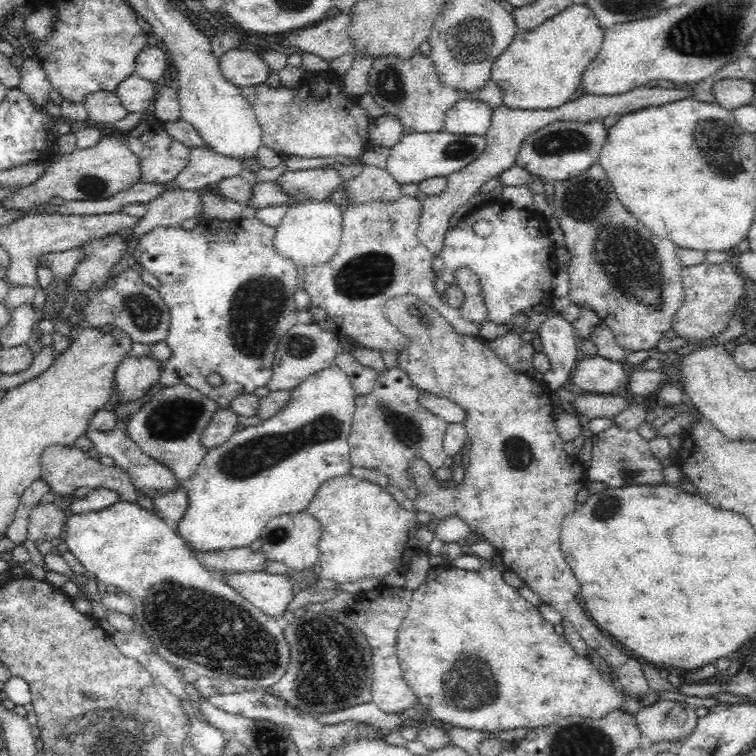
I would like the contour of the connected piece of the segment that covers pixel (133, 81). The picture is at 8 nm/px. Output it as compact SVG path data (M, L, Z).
M135 72L118 83L116 96L129 113L150 113L155 94L153 83L140 78Z

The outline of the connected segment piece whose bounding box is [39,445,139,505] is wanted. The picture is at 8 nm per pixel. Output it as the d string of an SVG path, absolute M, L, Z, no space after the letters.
M51 445L50 448L43 449L43 453L39 457L39 468L42 480L52 490L54 494L60 496L70 496L77 488L88 486L90 489L108 488L113 492L120 494L123 501L129 501L132 504L139 502L139 492L132 485L127 472L124 472L118 466L104 466L96 459L92 460L86 452L74 446Z

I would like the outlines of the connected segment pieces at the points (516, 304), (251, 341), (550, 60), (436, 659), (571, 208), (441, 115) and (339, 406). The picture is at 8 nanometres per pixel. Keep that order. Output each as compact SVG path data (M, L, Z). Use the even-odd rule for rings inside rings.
M498 201L492 202L491 204L482 205L481 207L476 207L474 210L456 227L453 229L448 229L446 231L444 240L442 242L442 250L440 252L440 259L439 259L439 269L443 272L443 278L445 280L444 287L442 290L446 293L448 297L447 303L452 306L452 308L459 309L462 306L464 296L459 284L457 284L457 278L455 277L456 271L458 269L468 269L478 277L478 283L480 283L480 295L482 295L482 301L484 301L484 305L486 305L486 318L496 324L504 324L510 323L510 318L512 318L512 314L516 314L516 312L522 312L526 310L526 308L534 308L537 304L542 304L542 300L549 301L548 304L551 305L551 301L553 300L553 272L558 267L557 260L555 259L554 251L555 247L553 246L552 242L550 242L549 235L549 227L547 226L548 221L542 217L542 215L536 213L534 210L518 210L516 208L512 208L509 204L505 201ZM478 220L488 220L490 224L493 226L493 231L490 235L486 237L480 237L474 233L472 226L474 226L474 222L478 222Z
M201 218L199 225L192 231L182 229L182 227L158 227L150 229L145 235L138 239L134 248L131 249L131 256L128 264L133 265L141 264L144 266L154 278L159 282L157 291L162 295L164 302L169 308L171 315L171 323L169 326L168 334L164 342L168 345L172 355L165 362L163 366L160 385L162 388L171 388L172 385L176 386L180 382L189 385L197 392L204 393L206 397L212 398L217 403L219 409L227 409L228 404L236 398L236 396L253 394L257 388L266 387L267 383L273 374L274 358L276 356L276 349L282 340L282 336L286 334L298 323L297 312L299 311L294 294L296 294L296 284L298 284L298 277L296 273L296 265L290 259L278 256L274 248L273 238L275 229L270 228L262 221L256 218L250 219L236 219L232 221L221 221ZM211 375L219 375L223 379L222 386L212 386L208 383L207 379Z
M572 4L533 30L516 33L490 68L489 80L504 92L502 104L518 110L558 108L572 101L583 72L600 52L603 32L597 17L583 4Z
M496 559L494 565L495 569L484 566L477 571L468 571L451 566L431 567L423 584L413 590L409 611L397 634L397 657L403 677L418 697L419 703L415 708L419 711L420 706L426 704L431 710L430 719L433 723L446 727L454 725L460 726L460 728L474 728L474 730L488 733L508 732L508 730L514 730L515 728L535 729L545 727L555 720L571 716L598 719L618 710L626 696L622 692L616 692L614 686L604 682L604 678L589 658L578 655L572 645L554 631L553 625L545 620L537 606L533 606L518 593L517 589L506 584L502 579L502 574L508 569L503 564L502 559Z
M600 164L592 165L570 180L552 183L552 205L564 235L564 249L570 253L570 260L566 262L570 304L596 313L600 324L608 325L616 343L626 352L655 348L662 334L673 328L674 312L681 307L685 296L681 279L683 265L676 255L677 246L644 228L620 204Z
M418 49L408 60L400 60L394 55L374 59L368 76L367 92L372 94L376 104L384 108L386 115L397 118L412 132L444 131L446 110L463 97L459 90L447 87L439 79L432 59Z
M334 364L304 380L302 384L291 392L291 397L288 398L286 407L280 410L275 416L272 416L269 420L260 422L256 426L248 426L248 428L244 428L241 432L236 431L224 444L210 449L198 465L196 472L194 472L185 484L189 505L183 519L178 524L174 524L177 526L177 534L183 540L186 540L189 546L198 548L200 552L249 547L250 544L260 538L262 529L271 518L285 515L286 513L306 511L310 501L314 499L315 493L318 492L318 488L321 488L322 484L326 484L330 479L348 475L353 467L350 456L349 436L355 416L356 399L357 396L352 389L349 377L342 371L340 366Z

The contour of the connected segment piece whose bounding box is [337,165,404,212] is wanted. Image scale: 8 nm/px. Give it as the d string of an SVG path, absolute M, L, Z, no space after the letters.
M367 165L359 166L352 180L343 181L342 189L344 200L337 203L342 212L369 201L397 201L404 195L400 183L387 169Z

